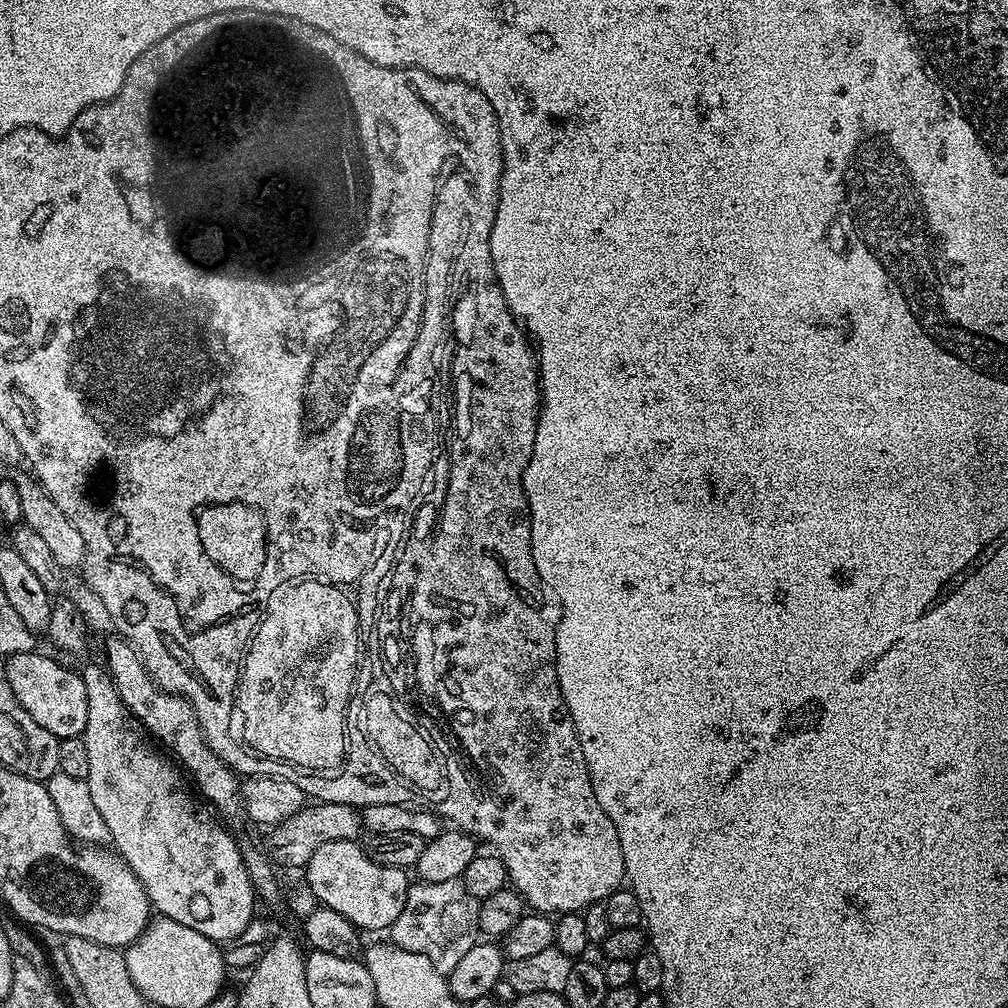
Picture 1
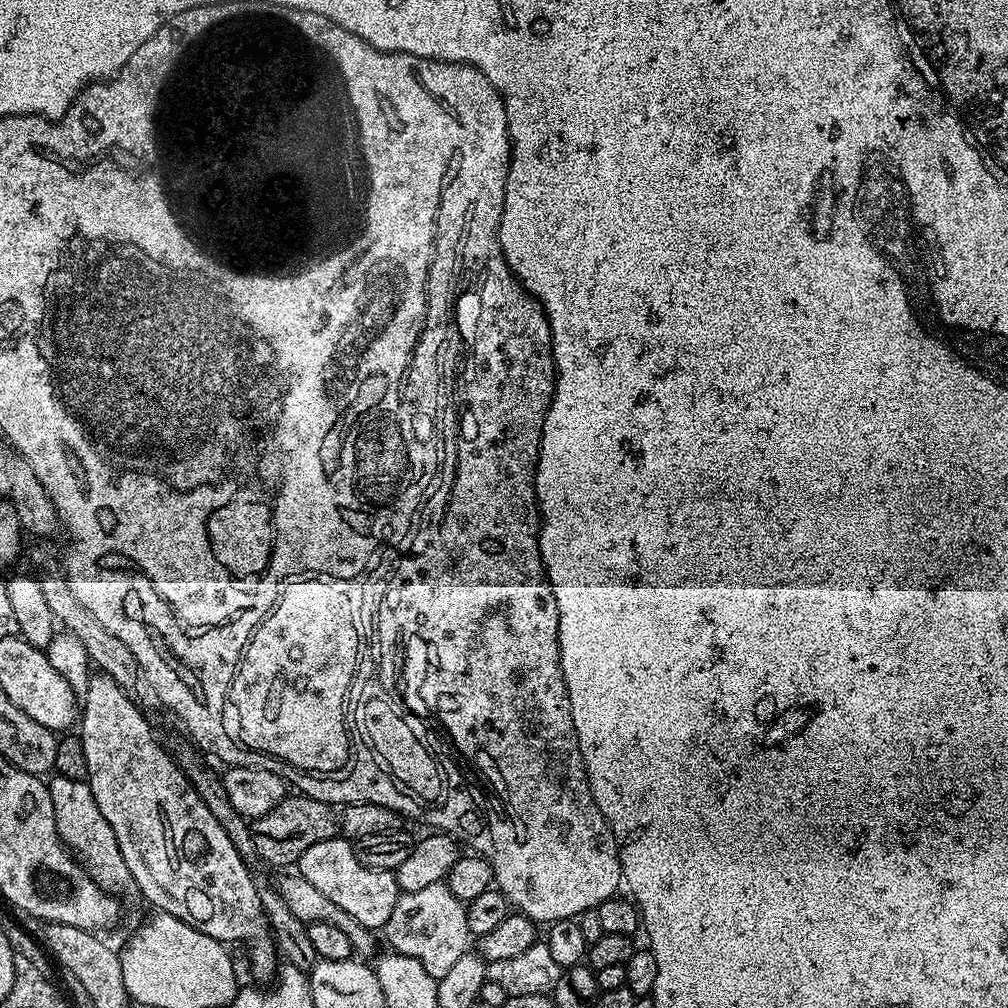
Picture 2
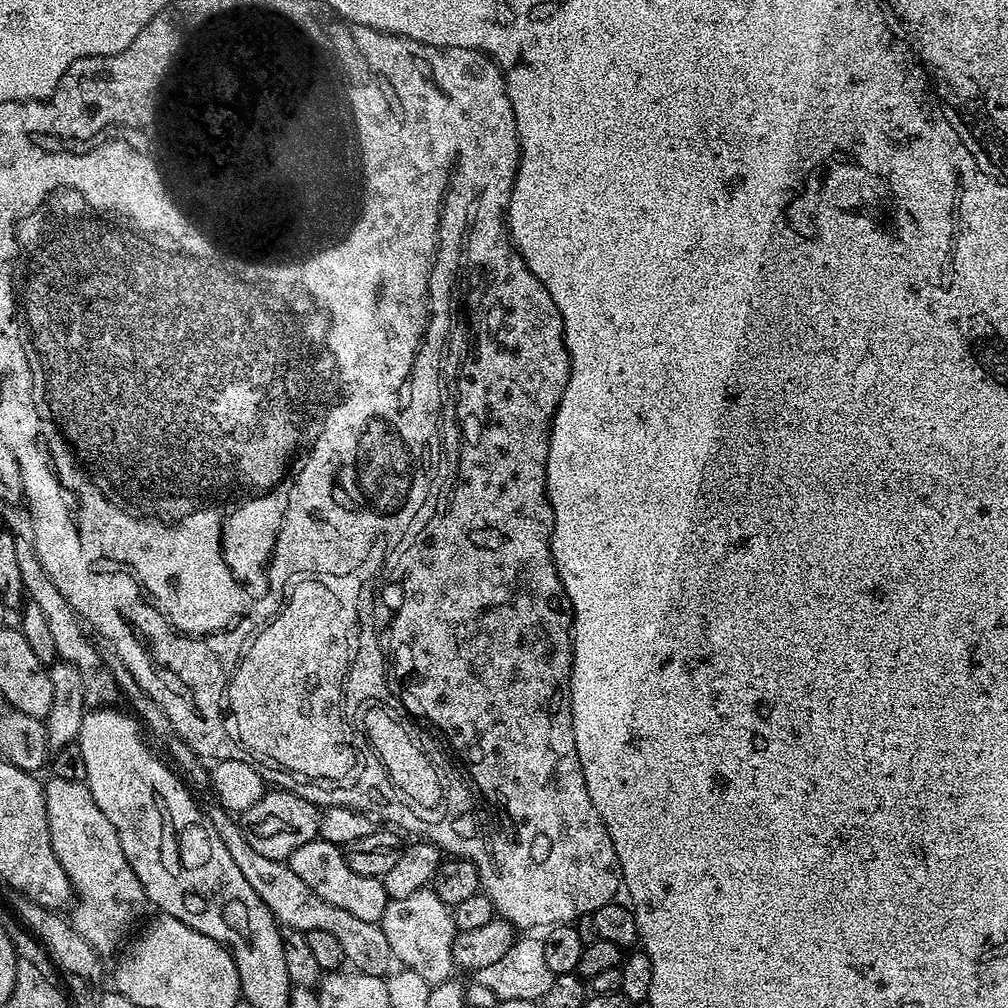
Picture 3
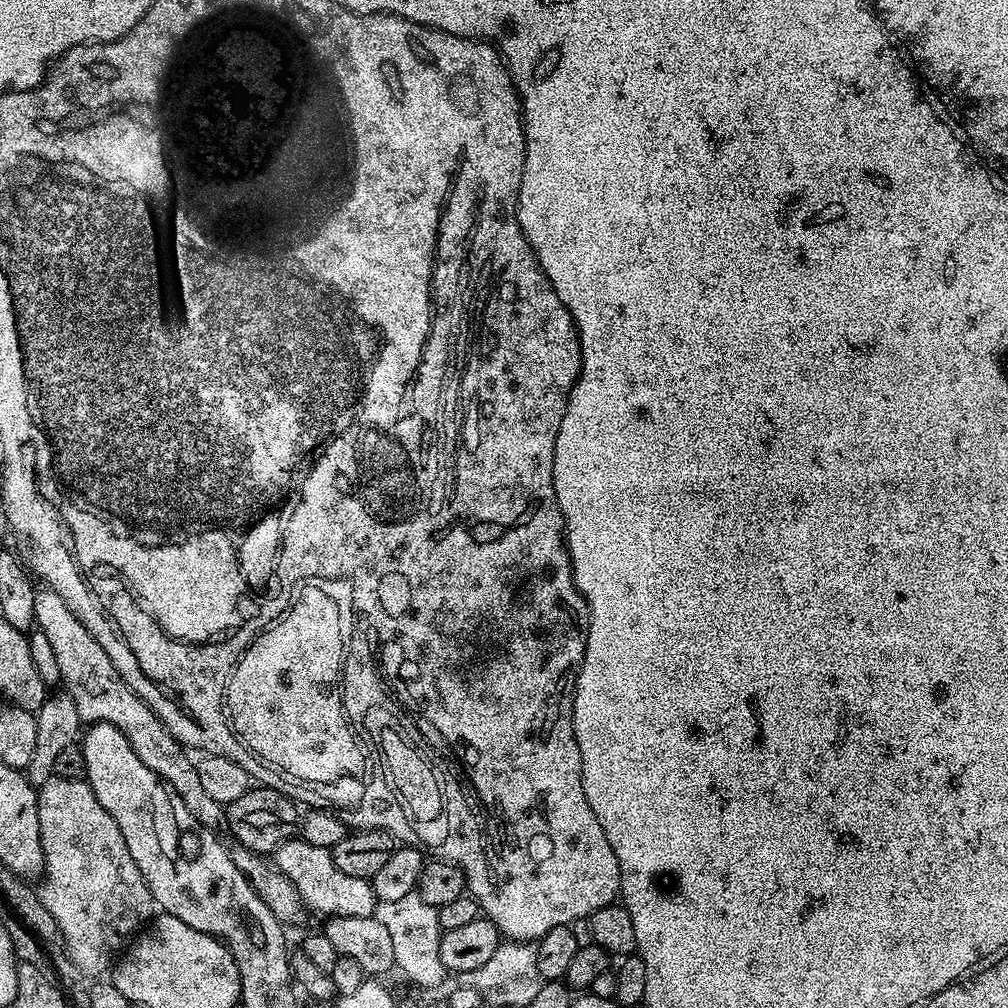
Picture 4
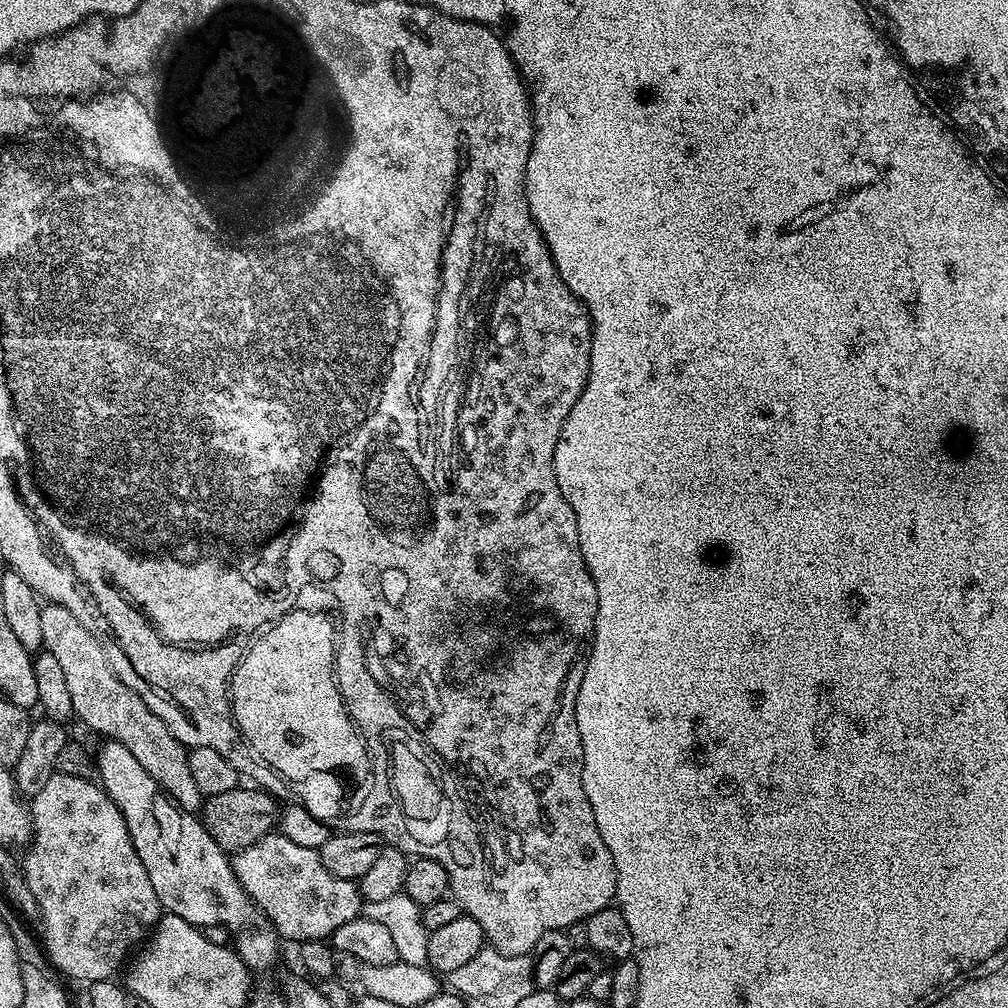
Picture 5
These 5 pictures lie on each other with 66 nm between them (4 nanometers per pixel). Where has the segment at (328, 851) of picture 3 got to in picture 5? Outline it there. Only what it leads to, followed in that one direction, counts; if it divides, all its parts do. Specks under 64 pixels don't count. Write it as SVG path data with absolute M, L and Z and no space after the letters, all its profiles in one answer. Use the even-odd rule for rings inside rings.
M269 834L239 849L230 861L242 890L276 927L277 937L285 936L295 942L328 940L334 929L361 915L362 897L357 881L334 878L322 866L317 849L298 846L298 842L290 842L290 838L279 834Z

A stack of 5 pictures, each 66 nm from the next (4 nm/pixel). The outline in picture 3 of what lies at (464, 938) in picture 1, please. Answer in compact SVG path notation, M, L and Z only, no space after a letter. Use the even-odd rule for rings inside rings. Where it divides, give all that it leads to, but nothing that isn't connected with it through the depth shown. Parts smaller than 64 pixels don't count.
M431 887L410 894L410 898L389 900L380 919L380 929L390 941L390 950L405 969L422 974L430 986L440 984L453 975L452 947L456 941L456 919L452 917L452 908L438 898Z

